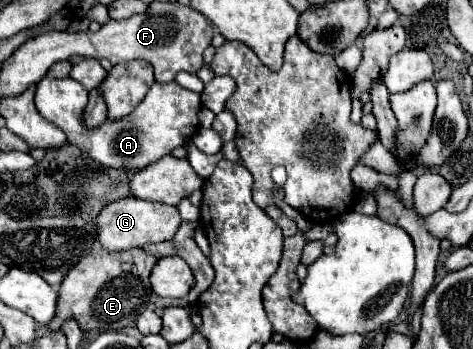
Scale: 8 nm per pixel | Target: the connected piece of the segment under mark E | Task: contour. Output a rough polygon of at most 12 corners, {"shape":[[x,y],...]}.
{"shape":[[91,250],[61,280],[57,332],[133,326],[157,258]]}

